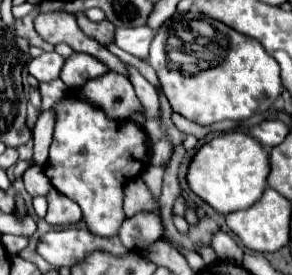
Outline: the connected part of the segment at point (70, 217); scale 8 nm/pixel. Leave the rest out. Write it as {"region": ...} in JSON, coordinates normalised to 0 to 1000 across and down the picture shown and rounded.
{"region":[[[175,687],[161,702],[161,731],[168,731],[168,767],[154,782],[154,804],[175,818],[236,818],[236,811],[264,811],[277,804],[277,760],[257,731],[243,731],[236,716],[223,716],[216,702],[202,702],[195,687]]]}

